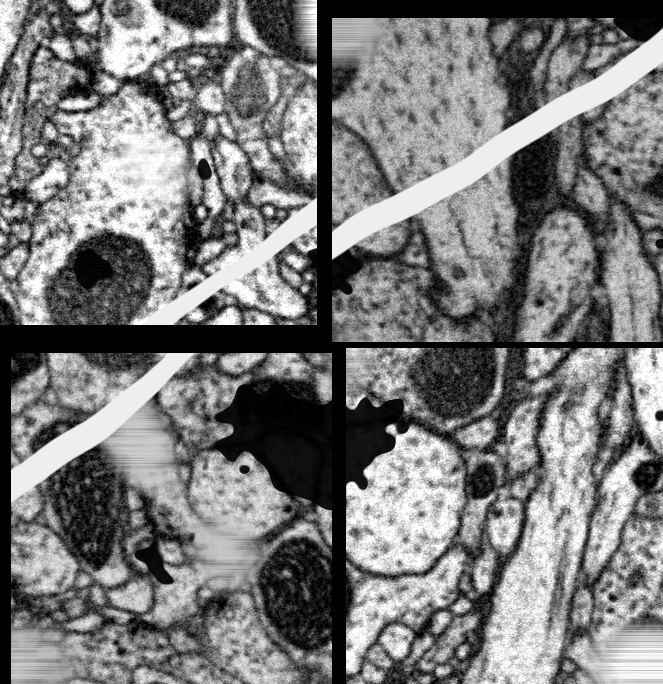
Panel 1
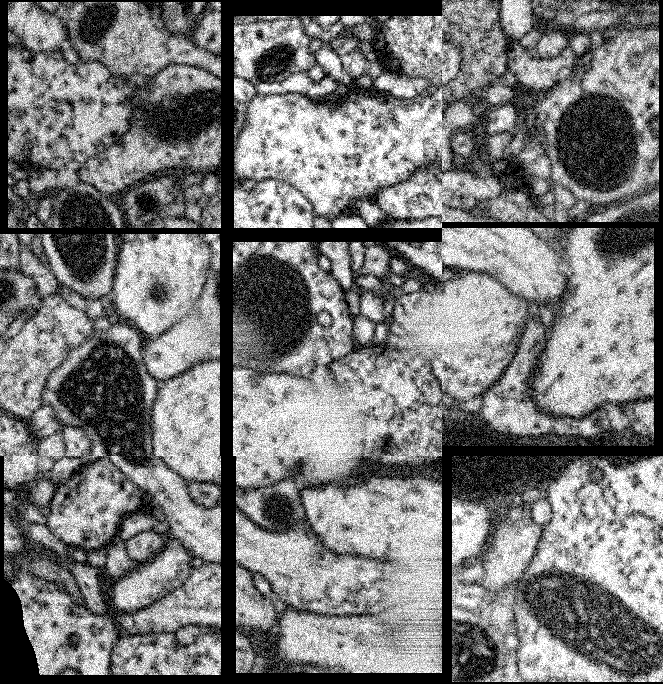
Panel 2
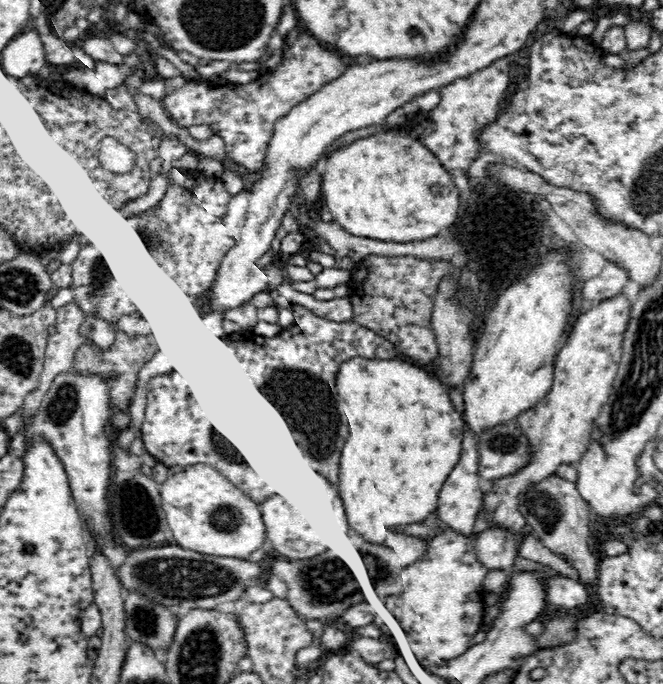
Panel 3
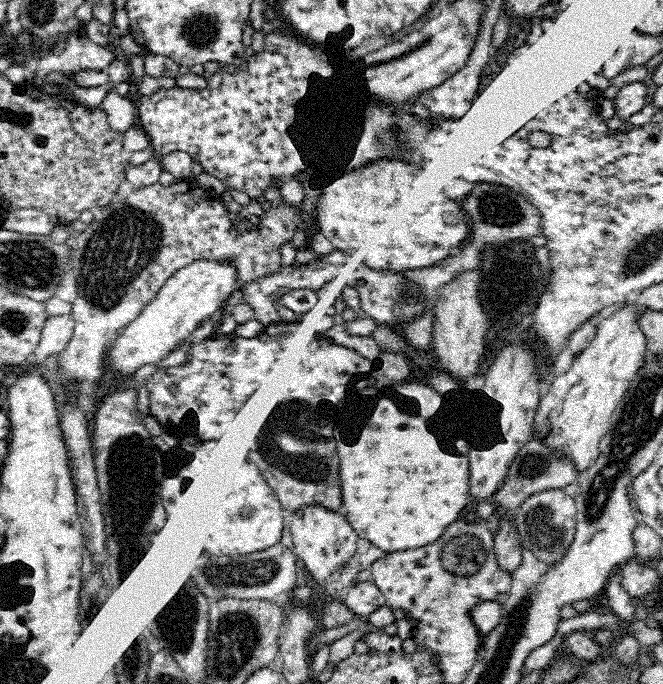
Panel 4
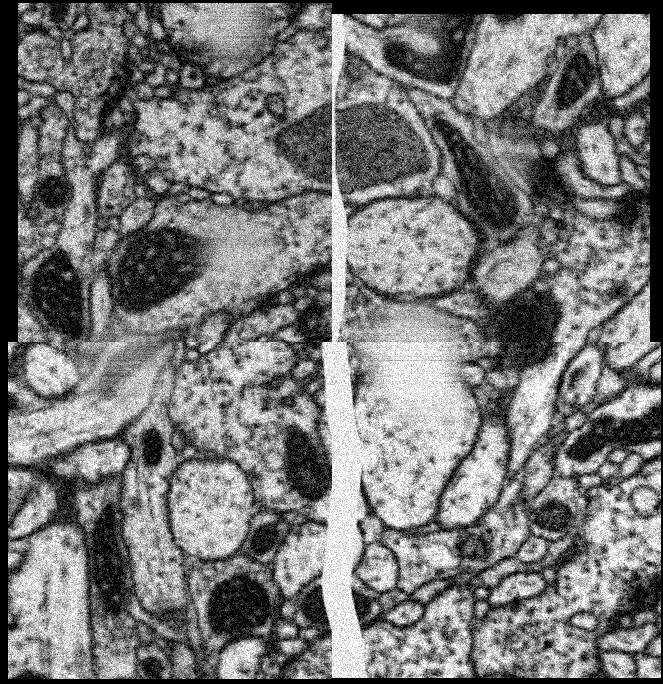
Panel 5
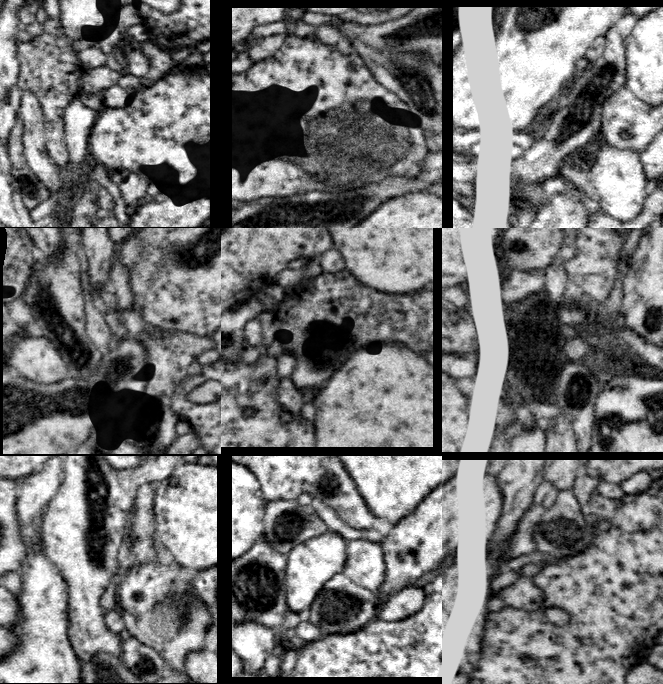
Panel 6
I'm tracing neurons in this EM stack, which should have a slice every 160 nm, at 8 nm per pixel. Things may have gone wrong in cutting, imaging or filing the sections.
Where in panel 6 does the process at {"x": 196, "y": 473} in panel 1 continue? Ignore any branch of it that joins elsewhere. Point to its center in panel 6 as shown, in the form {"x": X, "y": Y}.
{"x": 202, "y": 515}

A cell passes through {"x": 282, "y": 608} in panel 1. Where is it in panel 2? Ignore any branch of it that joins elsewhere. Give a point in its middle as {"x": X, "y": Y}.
{"x": 103, "y": 388}

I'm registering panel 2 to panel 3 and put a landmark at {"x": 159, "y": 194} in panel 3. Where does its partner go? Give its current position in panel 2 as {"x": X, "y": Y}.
{"x": 437, "y": 133}

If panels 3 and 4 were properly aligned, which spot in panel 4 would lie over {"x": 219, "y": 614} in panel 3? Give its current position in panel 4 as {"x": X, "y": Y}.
{"x": 240, "y": 613}

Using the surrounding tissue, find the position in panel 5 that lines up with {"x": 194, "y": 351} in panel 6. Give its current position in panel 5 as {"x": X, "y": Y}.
{"x": 193, "y": 349}

